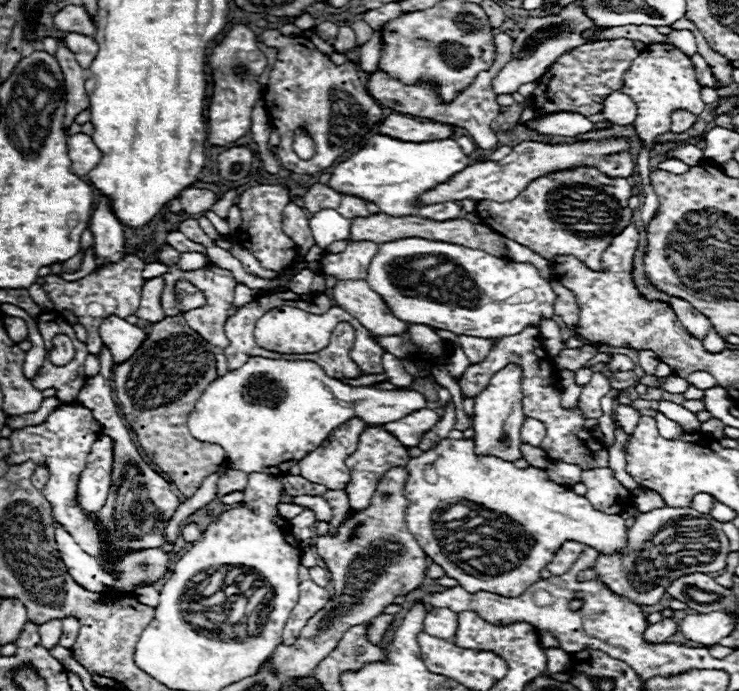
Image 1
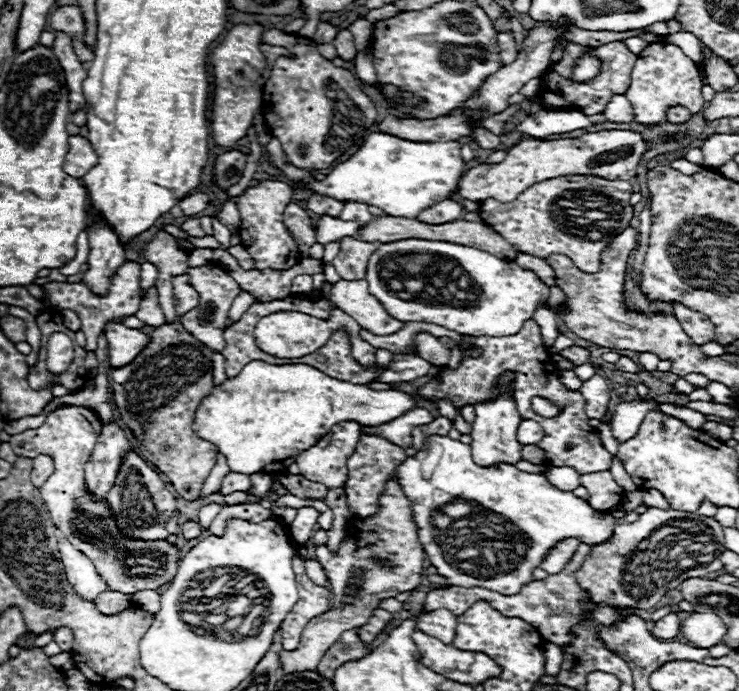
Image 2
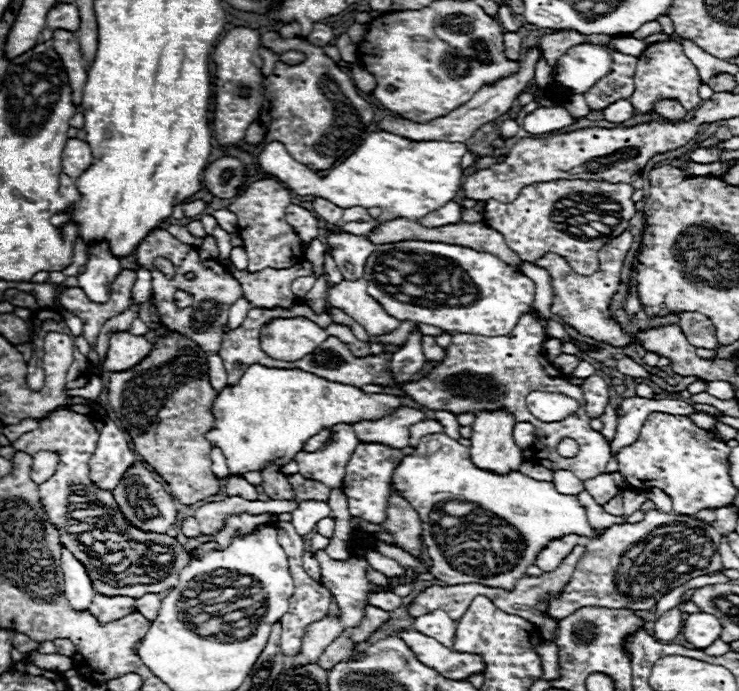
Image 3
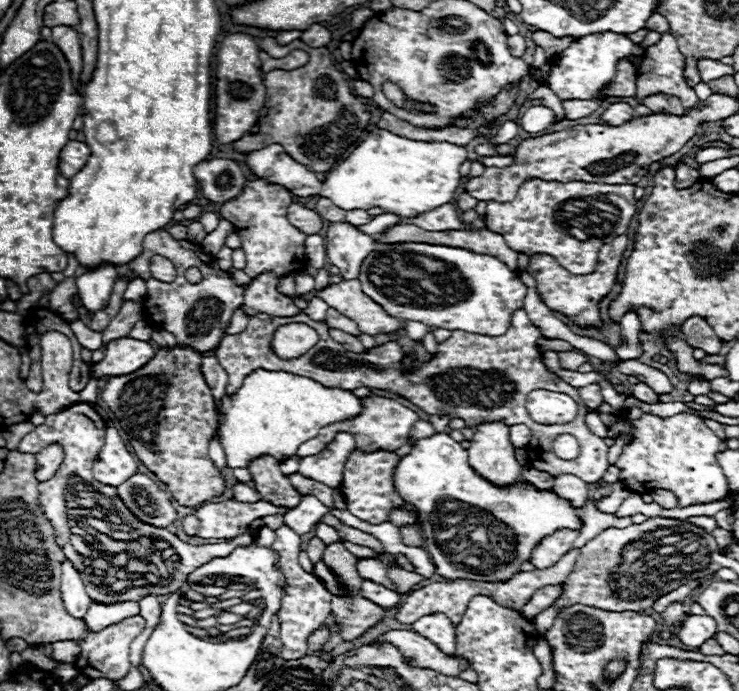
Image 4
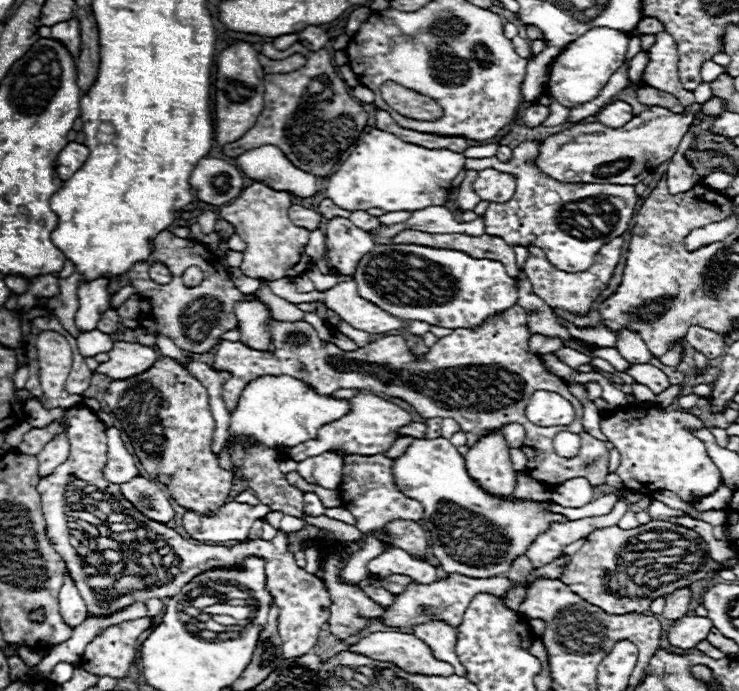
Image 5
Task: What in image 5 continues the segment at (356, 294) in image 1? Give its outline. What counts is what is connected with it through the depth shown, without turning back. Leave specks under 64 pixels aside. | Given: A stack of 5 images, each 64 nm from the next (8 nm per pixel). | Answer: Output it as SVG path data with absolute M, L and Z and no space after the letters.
M354 280L340 282L324 292L312 290L312 300L322 300L330 310L340 314L344 322L348 322L356 330L364 330L368 334L386 334L390 330L402 328L402 320L384 312L382 308L366 302L358 290Z

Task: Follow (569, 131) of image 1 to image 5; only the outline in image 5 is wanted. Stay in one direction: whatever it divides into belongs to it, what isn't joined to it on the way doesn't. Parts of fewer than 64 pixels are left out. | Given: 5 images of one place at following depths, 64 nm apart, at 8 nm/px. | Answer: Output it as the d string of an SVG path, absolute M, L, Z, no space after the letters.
M532 104L530 108L524 110L524 116L522 116L522 122L528 126L528 128L536 128L540 126L546 118L548 118L550 110L548 106L542 106L542 104Z

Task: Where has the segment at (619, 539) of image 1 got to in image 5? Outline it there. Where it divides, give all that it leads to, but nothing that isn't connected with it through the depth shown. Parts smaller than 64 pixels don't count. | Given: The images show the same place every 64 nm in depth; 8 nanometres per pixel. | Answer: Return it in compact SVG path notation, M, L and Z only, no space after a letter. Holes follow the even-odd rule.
M442 436L414 440L408 450L400 458L396 458L392 474L396 474L394 482L398 490L424 506L422 526L426 526L426 530L430 532L432 552L440 560L440 566L444 570L456 570L448 574L462 574L470 578L492 578L506 574L512 566L512 560L522 556L528 550L530 542L534 542L534 538L542 534L542 530L550 528L550 522L568 520L566 516L552 512L552 500L532 502L522 498L490 496L468 476L464 456L458 452L458 448ZM454 506L472 512L470 518L452 520ZM440 508L442 512L436 514ZM430 516L434 524L430 524Z

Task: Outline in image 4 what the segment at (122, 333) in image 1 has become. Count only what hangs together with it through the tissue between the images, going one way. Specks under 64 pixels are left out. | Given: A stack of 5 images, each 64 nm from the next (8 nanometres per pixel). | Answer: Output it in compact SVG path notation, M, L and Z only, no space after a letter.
M116 338L108 342L104 350L104 360L92 366L92 376L122 376L138 370L144 366L152 356L154 348L150 342L136 340L136 338Z

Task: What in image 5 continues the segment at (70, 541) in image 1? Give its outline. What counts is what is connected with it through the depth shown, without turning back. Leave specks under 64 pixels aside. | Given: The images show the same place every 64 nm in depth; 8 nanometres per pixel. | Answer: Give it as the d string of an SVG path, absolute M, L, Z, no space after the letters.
M64 574L64 584L60 588L60 614L62 618L70 624L70 626L78 626L84 622L84 618L88 616L88 608L86 602L82 600L82 596L78 594L78 588L74 586L74 580L70 578L70 574Z

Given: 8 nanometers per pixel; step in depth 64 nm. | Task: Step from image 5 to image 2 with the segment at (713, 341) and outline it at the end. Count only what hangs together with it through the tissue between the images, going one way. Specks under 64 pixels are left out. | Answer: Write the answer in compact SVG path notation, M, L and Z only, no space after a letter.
M674 304L674 316L678 318L678 322L682 324L682 328L686 330L686 334L696 342L696 344L706 344L708 340L714 338L714 326L712 322L700 314L700 312L694 312L686 306L678 306Z

